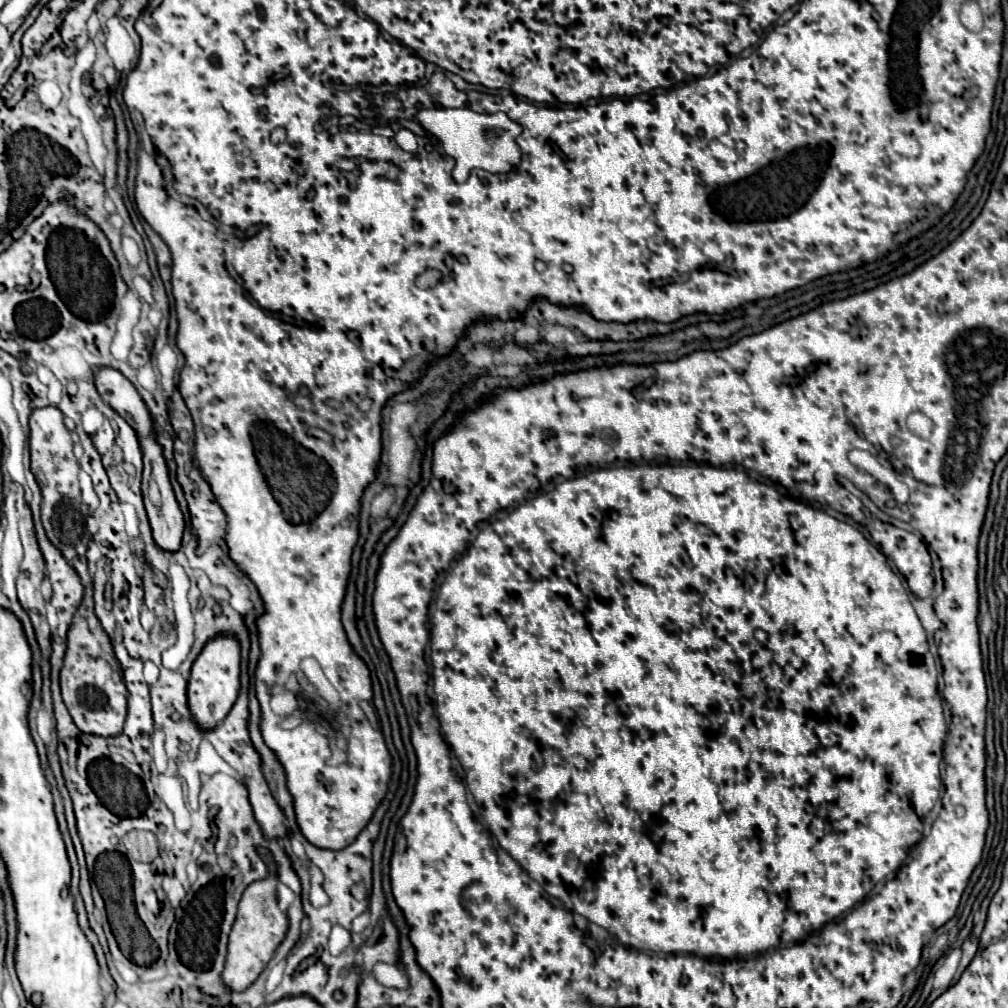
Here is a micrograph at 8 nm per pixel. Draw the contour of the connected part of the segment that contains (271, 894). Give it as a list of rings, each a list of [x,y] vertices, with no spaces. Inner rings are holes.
[[[260,847],[256,849],[256,853],[260,853],[262,861],[268,865],[268,877],[250,883],[238,905],[236,923],[232,927],[230,943],[228,943],[226,969],[222,973],[224,983],[234,991],[244,991],[248,985],[252,985],[258,979],[258,975],[274,957],[274,951],[278,949],[280,941],[284,941],[286,931],[288,931],[288,917],[284,911],[280,911],[278,897],[276,897],[276,883],[278,883],[276,863],[272,861],[272,855],[268,853],[268,849]]]

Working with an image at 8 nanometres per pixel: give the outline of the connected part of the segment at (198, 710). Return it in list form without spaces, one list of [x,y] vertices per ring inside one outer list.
[[[212,637],[200,651],[200,657],[192,665],[188,683],[188,703],[194,721],[206,731],[222,721],[232,709],[240,689],[240,641],[236,637]]]

